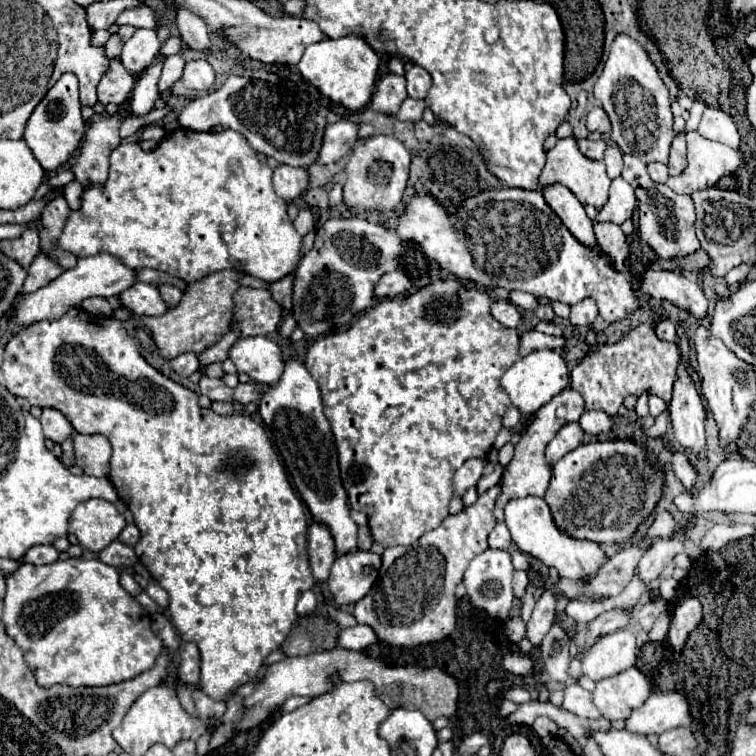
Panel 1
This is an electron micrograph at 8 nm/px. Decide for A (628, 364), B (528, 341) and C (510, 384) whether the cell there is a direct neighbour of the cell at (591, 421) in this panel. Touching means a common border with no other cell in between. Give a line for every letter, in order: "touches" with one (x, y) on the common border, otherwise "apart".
A: touches (602, 411)
B: apart
C: apart

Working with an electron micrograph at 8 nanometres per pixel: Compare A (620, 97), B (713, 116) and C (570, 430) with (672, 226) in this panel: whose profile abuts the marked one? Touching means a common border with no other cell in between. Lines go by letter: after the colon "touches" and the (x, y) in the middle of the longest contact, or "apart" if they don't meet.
A: touches (637, 156)
B: apart
C: apart

